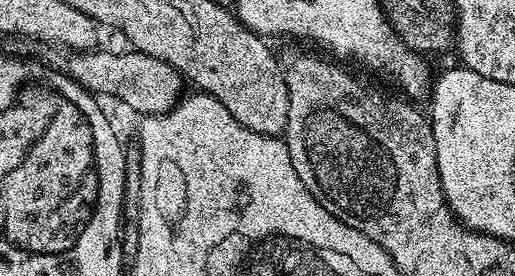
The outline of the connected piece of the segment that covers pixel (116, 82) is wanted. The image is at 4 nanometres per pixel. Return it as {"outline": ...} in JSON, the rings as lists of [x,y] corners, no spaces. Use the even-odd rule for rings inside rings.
{"outline":[[[51,49],[45,56],[45,62],[48,67],[68,75],[74,83],[81,84],[96,96],[112,95],[113,98],[120,99],[129,110],[136,111],[139,117],[164,115],[184,98],[185,80],[177,69],[173,69],[173,65],[134,49],[126,49],[120,55],[115,51],[95,50]]]}

